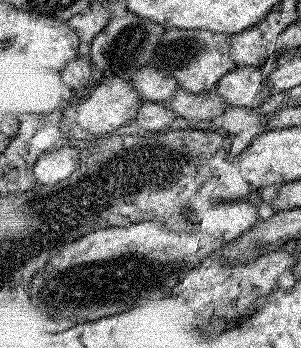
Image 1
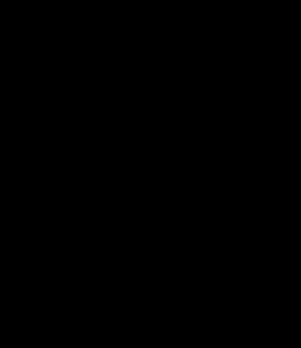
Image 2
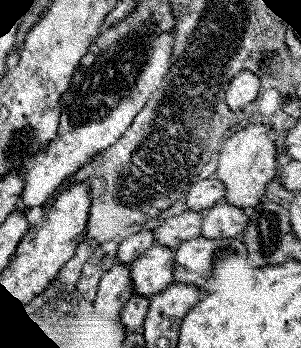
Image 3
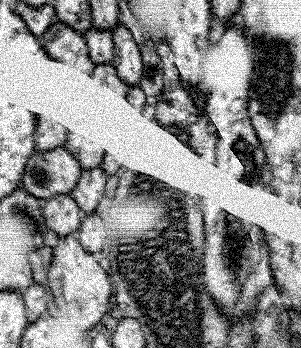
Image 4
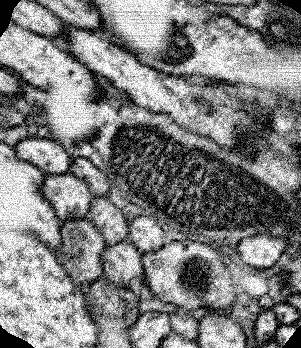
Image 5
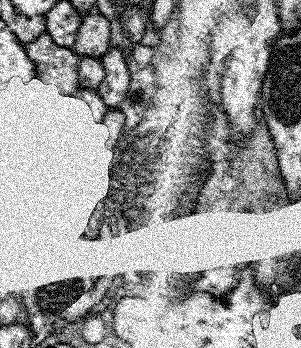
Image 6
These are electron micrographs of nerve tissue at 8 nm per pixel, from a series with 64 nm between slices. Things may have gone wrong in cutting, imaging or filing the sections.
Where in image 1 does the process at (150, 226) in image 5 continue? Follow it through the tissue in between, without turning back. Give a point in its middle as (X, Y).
(152, 115)

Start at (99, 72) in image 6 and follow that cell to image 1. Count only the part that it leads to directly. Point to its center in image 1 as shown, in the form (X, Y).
(297, 35)

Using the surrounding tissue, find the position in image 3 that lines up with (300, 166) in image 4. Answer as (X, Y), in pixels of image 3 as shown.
(43, 68)

